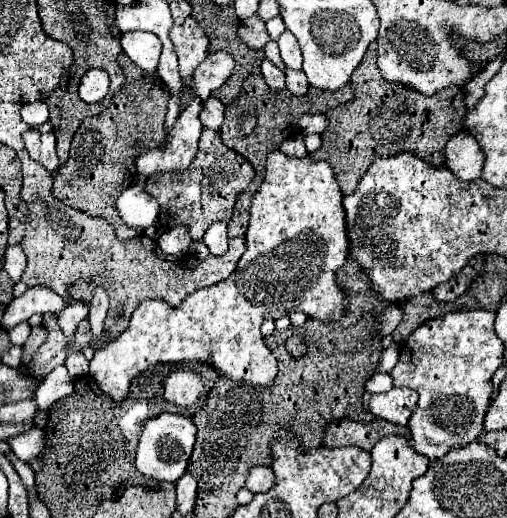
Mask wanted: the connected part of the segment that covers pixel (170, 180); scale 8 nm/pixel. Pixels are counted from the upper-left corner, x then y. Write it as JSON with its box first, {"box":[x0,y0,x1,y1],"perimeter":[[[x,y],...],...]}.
{"box":[145,128,255,240],"perimeter":[[[205,128],[199,140],[199,152],[193,164],[177,176],[173,174],[149,176],[145,182],[145,190],[161,206],[161,212],[159,212],[161,228],[171,230],[175,226],[185,226],[191,240],[201,240],[205,230],[211,226],[211,222],[231,220],[237,194],[241,194],[251,184],[253,176],[255,176],[253,166],[241,154],[227,148],[221,142],[219,132],[211,132],[209,128]]]}

